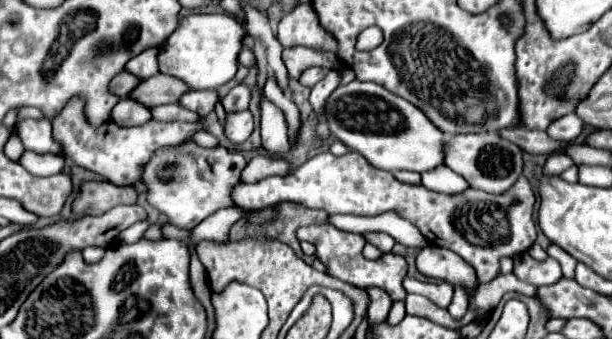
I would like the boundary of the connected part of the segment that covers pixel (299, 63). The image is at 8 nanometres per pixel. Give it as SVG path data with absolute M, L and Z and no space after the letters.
M292 46L292 48L284 48L282 52L282 60L288 68L290 78L298 78L308 66L324 66L324 68L338 68L338 60L336 56L332 58L330 64L330 52L316 52L312 48L304 48L304 46Z

